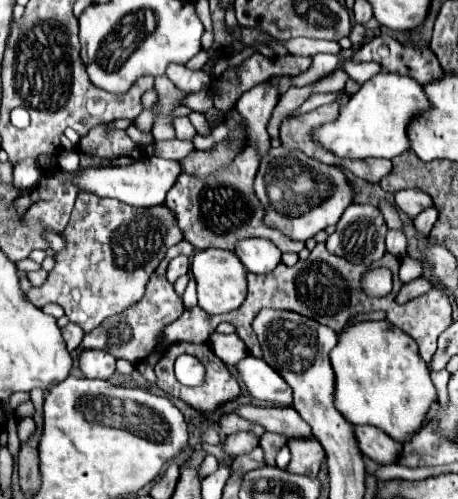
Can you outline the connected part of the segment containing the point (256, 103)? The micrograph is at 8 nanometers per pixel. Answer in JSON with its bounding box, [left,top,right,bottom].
[236,80,280,156]

